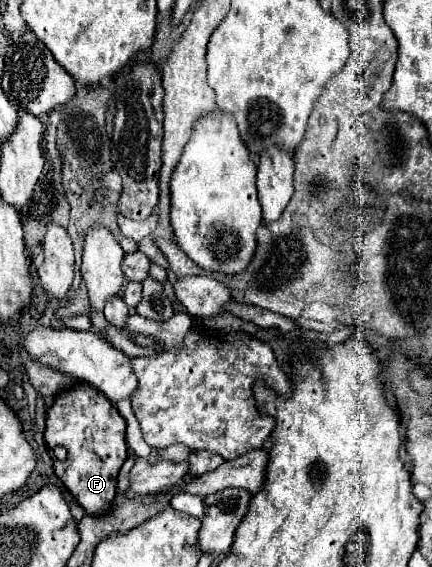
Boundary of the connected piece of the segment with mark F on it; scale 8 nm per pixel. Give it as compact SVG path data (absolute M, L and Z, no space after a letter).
M85 383L59 393L47 411L45 443L53 457L55 475L87 515L105 513L107 507L113 507L117 497L117 475L127 459L127 441L125 419L107 397L101 397L101 393Z

